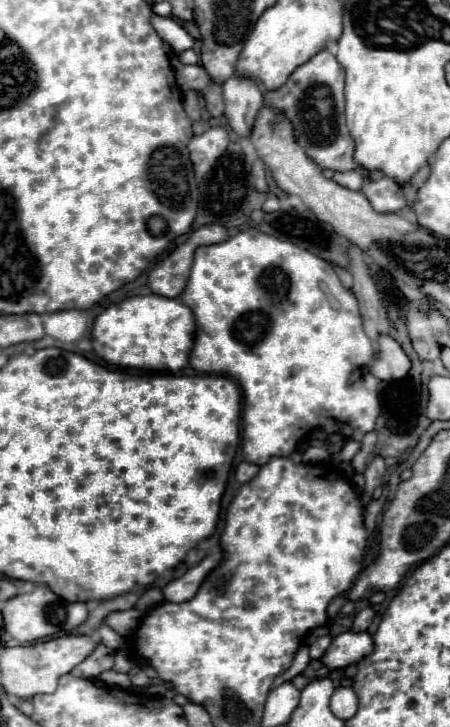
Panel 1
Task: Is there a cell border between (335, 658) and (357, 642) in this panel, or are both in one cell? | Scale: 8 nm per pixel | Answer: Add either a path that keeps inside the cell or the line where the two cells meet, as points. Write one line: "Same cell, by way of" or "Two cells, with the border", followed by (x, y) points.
Same cell, by way of (345, 657)

